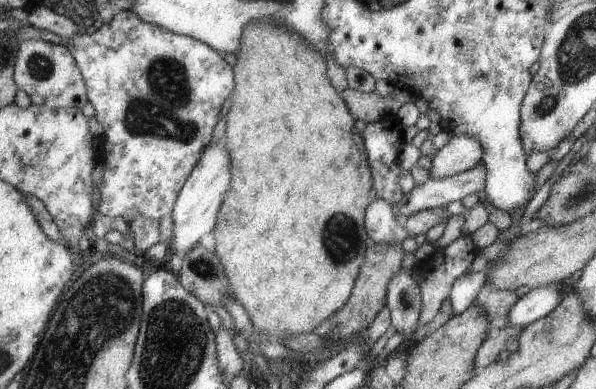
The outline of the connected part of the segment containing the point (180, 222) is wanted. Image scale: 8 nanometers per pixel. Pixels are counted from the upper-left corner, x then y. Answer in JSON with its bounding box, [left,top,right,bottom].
[169,137,229,256]

